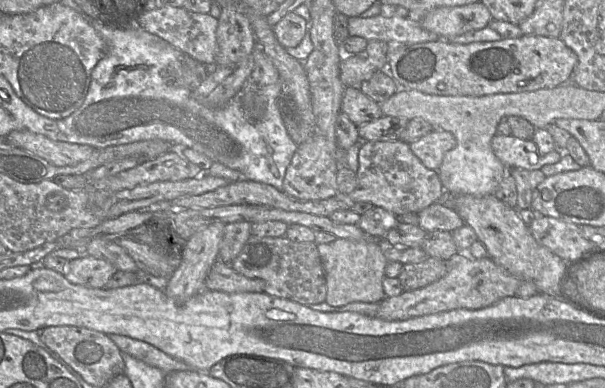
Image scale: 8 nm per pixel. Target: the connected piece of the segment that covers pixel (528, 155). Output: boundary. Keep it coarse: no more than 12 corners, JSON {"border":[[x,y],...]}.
{"border":[[494,135],[491,147],[507,169],[540,170],[562,153],[542,153],[532,140]]}

